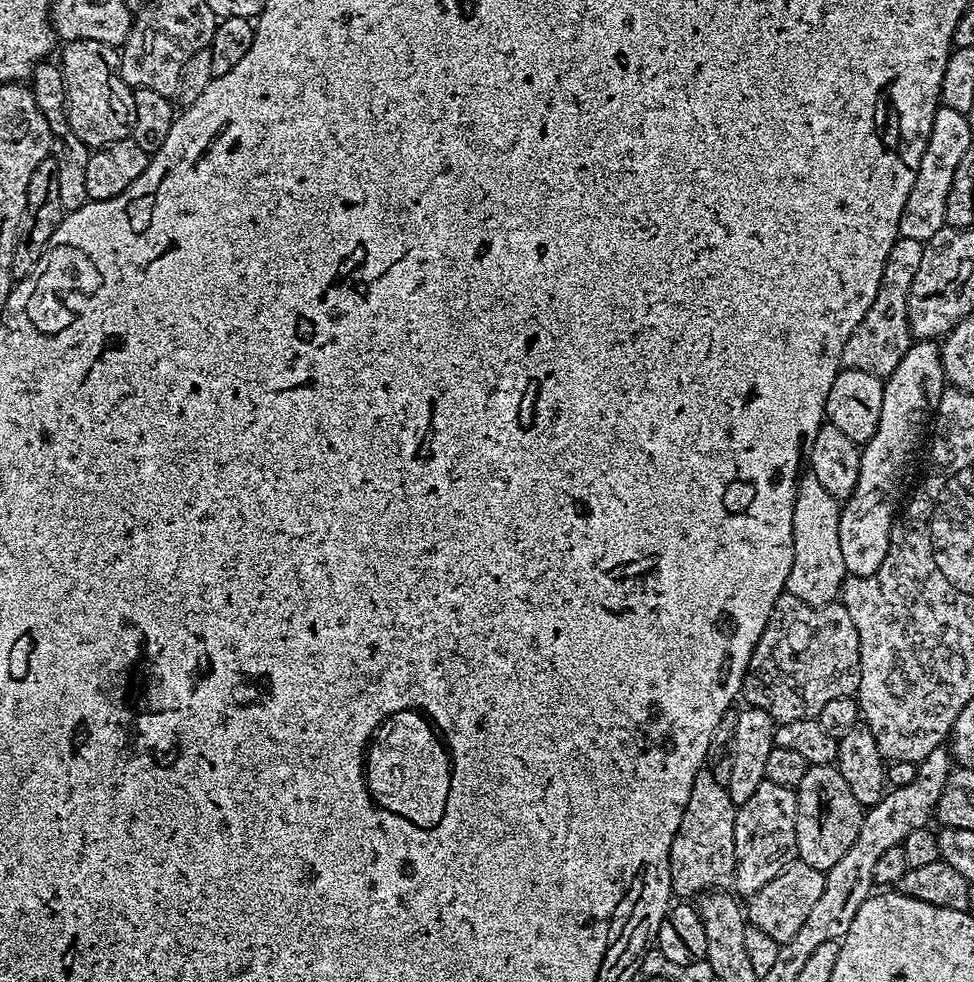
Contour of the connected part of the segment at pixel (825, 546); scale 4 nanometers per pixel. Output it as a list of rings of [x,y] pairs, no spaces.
[[[808,470],[797,479],[794,498],[794,566],[790,566],[787,592],[811,608],[833,603],[841,595],[846,573],[840,541],[841,501],[834,498]]]

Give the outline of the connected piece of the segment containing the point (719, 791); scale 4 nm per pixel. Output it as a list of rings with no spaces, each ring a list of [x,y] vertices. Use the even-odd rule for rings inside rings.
[[[701,770],[694,778],[690,802],[686,802],[684,807],[668,859],[672,891],[677,897],[696,898],[713,890],[727,889],[732,884],[736,873],[734,826],[737,807],[730,802],[727,787],[719,784],[707,770]]]

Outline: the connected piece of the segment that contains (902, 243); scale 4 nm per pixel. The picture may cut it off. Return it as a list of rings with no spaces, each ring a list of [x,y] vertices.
[[[900,236],[890,246],[890,258],[886,258],[886,266],[882,270],[882,282],[878,286],[878,294],[874,294],[874,302],[870,302],[870,310],[866,310],[866,318],[854,326],[854,334],[846,338],[846,346],[842,346],[843,367],[850,370],[866,370],[866,374],[886,378],[902,362],[908,347],[914,343],[914,337],[908,325],[908,299],[910,298],[910,282],[914,282],[914,274],[918,274],[918,262],[922,262],[924,244],[914,238]]]

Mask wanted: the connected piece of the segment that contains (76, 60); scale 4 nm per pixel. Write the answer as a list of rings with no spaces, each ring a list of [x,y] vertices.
[[[76,40],[63,45],[58,67],[64,74],[68,121],[76,137],[95,150],[131,137],[134,122],[133,88],[120,73],[120,53],[102,42]]]

